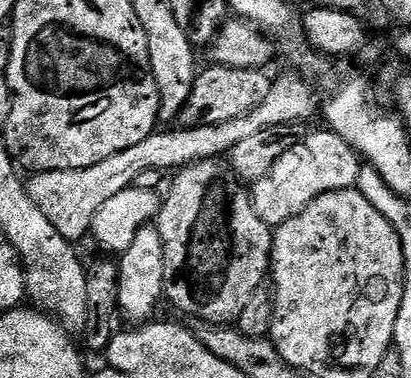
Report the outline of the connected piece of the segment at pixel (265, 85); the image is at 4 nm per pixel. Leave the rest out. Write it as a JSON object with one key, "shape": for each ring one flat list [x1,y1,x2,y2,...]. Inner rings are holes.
{"shape":[[210,63,208,67,202,67,197,73,188,104,179,117,182,125,222,124,245,116,264,102,273,85,268,71,260,68,232,68,215,63]]}

